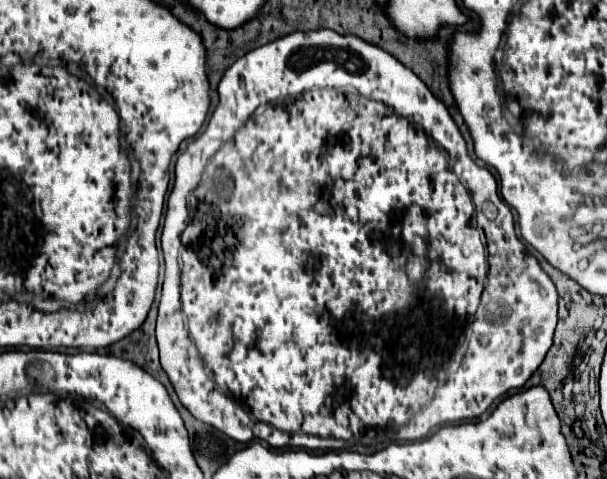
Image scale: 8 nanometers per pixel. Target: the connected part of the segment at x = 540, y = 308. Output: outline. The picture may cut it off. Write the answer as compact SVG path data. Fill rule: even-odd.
M321 28L321 30L311 30L311 32L293 32L293 34L289 34L289 36L283 36L283 38L277 38L277 40L273 40L273 42L269 42L269 44L265 44L265 46L261 46L261 48L255 48L255 50L251 50L251 52L247 52L247 54L245 54L245 56L241 56L241 58L239 58L239 60L237 60L237 62L235 62L235 64L233 64L233 68L229 68L229 70L227 70L227 72L225 72L225 76L223 76L223 78L221 78L221 82L219 82L219 88L217 88L217 92L219 92L219 104L217 104L217 108L215 108L215 112L213 112L213 116L211 116L211 120L209 120L209 124L207 124L207 128L205 128L205 132L203 132L203 134L201 134L201 136L199 136L199 138L193 138L193 140L191 140L191 142L189 142L189 144L187 144L187 148L185 148L185 150L181 150L181 152L179 152L179 154L177 154L177 162L175 162L175 182L173 182L173 190L171 190L171 194L169 194L169 202L167 202L167 214L165 214L165 222L163 222L163 234L161 234L161 250L163 250L163 258L165 258L165 280L163 280L163 296L161 296L161 299L160 299L160 302L159 302L159 316L157 316L157 342L159 342L159 358L160 358L160 364L161 364L161 366L163 366L163 370L165 370L165 372L167 372L167 376L169 376L169 380L171 380L171 384L173 384L173 388L175 388L175 392L177 392L177 396L179 396L179 400L181 400L181 404L183 404L183 406L185 406L185 408L187 408L187 410L189 410L189 412L191 412L191 414L193 414L193 416L195 416L195 418L197 418L197 420L201 420L201 422L205 422L205 424L213 424L213 426L215 426L215 428L217 428L217 430L221 430L221 432L225 432L225 434L227 434L227 436L229 436L229 438L233 438L233 440L237 440L237 442L251 442L251 440L253 440L253 438L259 438L259 440L265 440L265 442L267 442L267 444L269 444L269 446L273 446L273 448L281 448L281 446L295 446L295 448L309 448L309 450L337 450L337 440L343 440L343 442L355 442L355 438L359 438L359 440L361 440L361 438L365 438L365 436L367 436L367 438L371 438L371 444L389 444L389 442L403 442L403 440L419 440L419 438L425 438L425 436L427 436L427 434L429 434L429 430L431 430L431 428L435 428L435 426L439 426L439 424L447 424L447 422L459 422L459 420L475 420L475 418L479 418L479 416L481 416L481 414L483 414L483 412L485 412L485 410L487 410L487 408L489 408L489 406L491 406L491 404L493 404L493 402L495 402L495 400L497 400L497 398L499 398L499 396L503 396L503 394L507 394L507 392L509 392L509 390L515 390L515 388L521 388L521 386L523 386L523 384L525 384L525 382L527 382L527 380L529 380L529 376L531 376L531 374L533 374L533 372L535 372L535 370L537 370L537 368L539 368L539 364L541 364L541 362L543 362L543 358L545 358L545 354L547 354L547 350L549 350L549 348L551 348L551 344L553 344L553 330L555 330L555 324L557 324L557 290L555 290L555 288L553 288L553 282L551 282L551 278L549 278L549 276L547 276L547 274L545 274L545 272L543 272L543 270L541 270L541 266L539 266L539 262L537 262L537 258L535 258L535 256L533 256L533 254L531 254L531 253L529 253L529 252L527 252L527 251L526 251L526 248L525 248L525 245L524 245L524 244L523 244L523 242L522 242L522 241L521 241L521 240L519 240L519 238L517 238L517 234L515 234L515 222L513 222L513 214L511 214L511 208L509 208L509 206L507 206L507 204L505 204L505 202L503 202L503 200L501 200L501 198L499 198L499 194L497 194L497 182L495 182L495 178L493 178L493 174L491 174L491 172L489 172L489 170L487 170L487 168L481 168L481 166L477 166L477 164L475 164L475 160L473 160L473 158L471 158L471 156L469 156L469 152L467 152L467 144L465 144L465 140L463 140L463 136L461 136L461 132L459 132L459 128L457 128L457 124L455 124L455 122L453 122L453 118L451 118L451 114L449 114L449 110L447 110L447 108L445 108L445 104L443 104L443 102L441 102L441 100L437 100L437 98L435 98L435 96L433 96L433 94L431 94L431 90L429 90L429 88L427 88L427 86L425 86L425 84L423 84L423 82L421 82L421 80L419 80L419 78L417 78L417 76L415 76L415 74L413 74L413 72L411 72L411 70L409 70L409 68L405 68L405 66L403 66L403 64L401 64L401 62L399 62L399 60L395 60L395 58L393 58L393 56L391 56L391 54L389 54L389 52L385 52L385 50L381 50L381 48L377 48L377 46L373 46L373 44L369 44L369 42L365 42L365 40L361 40L361 38L357 38L357 36L341 36L341 34L337 34L337 32L333 32L333 30L327 30L327 28ZM485 202L493 202L493 204L495 204L495 206L497 206L497 218L495 218L495 220L489 220L489 218L485 218L485 214L483 214L483 210L481 210L481 206L483 206L483 204L485 204ZM473 204L475 204L475 208L477 208L477 224L481 224L481 228L485 228L485 238L487 238L487 248L489 248L489 260L487 260L487 248L485 248L485 244L481 244L481 230L479 230L479 228L477 228L477 226L475 226L475 224L473 224L473 218L471 218L471 216L473 216ZM187 220L189 220L189 226L197 226L197 228L195 228L195 234L193 234L193 236L191 236L191 242L183 242L183 236L181 236L181 232L183 232L183 230L185 230L185 226L187 226Z

